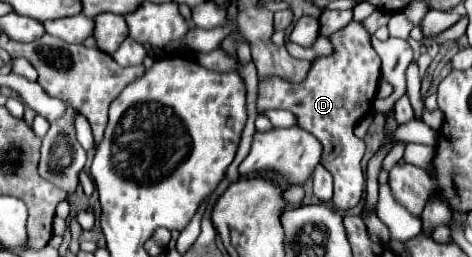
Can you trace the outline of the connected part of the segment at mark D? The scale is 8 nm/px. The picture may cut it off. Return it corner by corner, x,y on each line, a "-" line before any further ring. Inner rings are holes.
350,21
346,27
340,31
332,33
328,37
332,41
334,53
328,57
316,57
310,63
310,71
306,79
301,83
288,83
280,77
266,77
258,81
258,99
256,99
256,109
258,113
266,113
270,109
288,109
296,115
298,127
306,129
312,133
324,147
322,153
322,165
332,173
334,177
334,197
332,203
340,211
348,211
354,207
364,191
364,173
362,173
362,157
364,157
364,141
354,135
354,127
367,113
370,113
372,101
376,99
376,89
378,89
378,79
380,79
380,57
376,55
372,43
370,43
370,33
358,23

